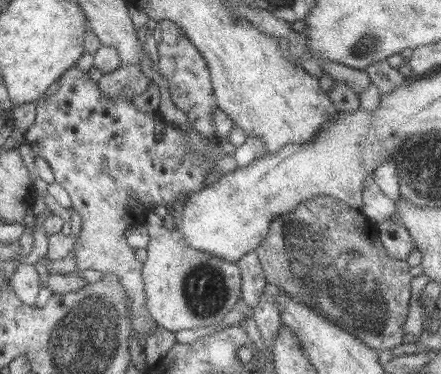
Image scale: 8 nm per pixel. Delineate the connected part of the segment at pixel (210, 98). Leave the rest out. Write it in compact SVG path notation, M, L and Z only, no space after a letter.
M164 20L158 23L152 32L161 59L159 68L169 85L172 100L178 110L182 110L193 124L194 128L204 137L217 140L216 130L212 123L211 114L218 108L216 96L212 90L212 82L208 64L197 47L180 32L180 28Z

